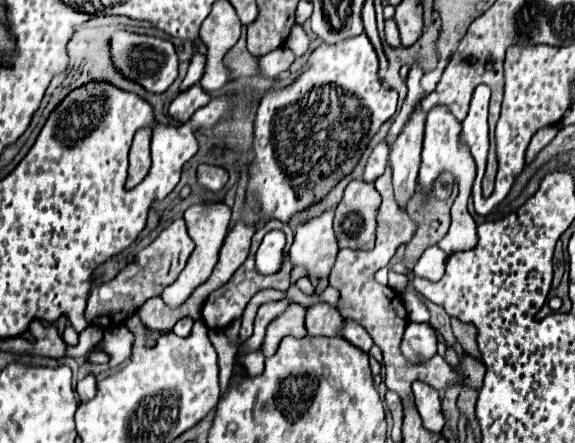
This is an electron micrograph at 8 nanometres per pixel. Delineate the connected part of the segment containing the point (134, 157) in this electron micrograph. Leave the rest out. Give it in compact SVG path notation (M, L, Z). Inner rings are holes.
M140 128L134 136L132 148L130 148L130 168L128 168L128 180L126 186L132 188L138 184L140 178L148 174L150 168L150 128Z

